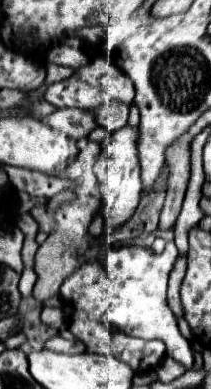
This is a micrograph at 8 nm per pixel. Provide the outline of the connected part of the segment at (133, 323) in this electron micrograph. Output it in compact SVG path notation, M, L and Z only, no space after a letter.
M174 241L166 243L162 255L150 253L140 247L120 247L106 255L104 261L86 263L78 267L72 277L62 283L60 295L66 303L84 309L90 317L100 319L106 325L116 327L120 333L140 339L162 339L170 357L182 361L186 369L192 369L194 355L190 343L180 335L176 317L166 303L168 275L178 257Z

